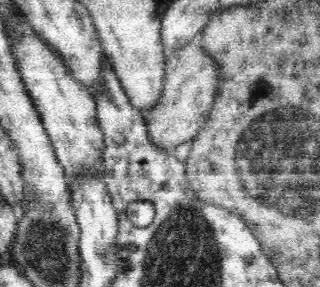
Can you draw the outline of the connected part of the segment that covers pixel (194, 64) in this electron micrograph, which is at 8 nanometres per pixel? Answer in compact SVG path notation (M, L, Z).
M198 42L184 44L165 57L165 76L159 102L145 116L148 137L164 151L173 152L179 144L193 139L211 114L218 85L218 65Z

